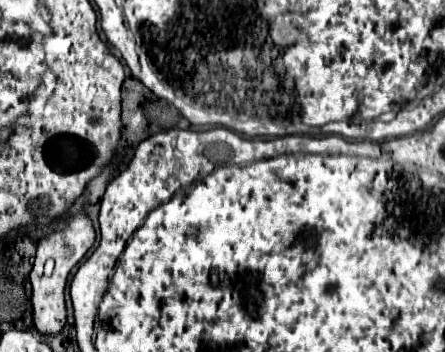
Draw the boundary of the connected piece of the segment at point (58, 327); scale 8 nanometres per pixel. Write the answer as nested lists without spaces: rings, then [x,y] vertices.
[[[80,212],[72,218],[58,220],[52,224],[54,234],[46,236],[44,240],[38,242],[38,252],[36,252],[36,262],[30,272],[30,282],[32,282],[32,322],[34,328],[42,336],[54,336],[60,334],[66,326],[66,302],[64,302],[64,288],[68,284],[68,276],[72,268],[84,258],[84,254],[90,250],[94,244],[94,228],[90,218]]]

